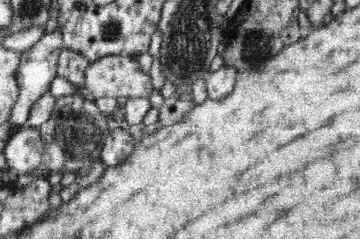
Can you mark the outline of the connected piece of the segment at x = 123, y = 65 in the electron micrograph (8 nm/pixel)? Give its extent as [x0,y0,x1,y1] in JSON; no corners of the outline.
[86,55,155,98]

